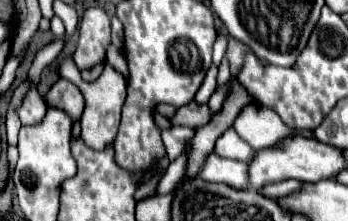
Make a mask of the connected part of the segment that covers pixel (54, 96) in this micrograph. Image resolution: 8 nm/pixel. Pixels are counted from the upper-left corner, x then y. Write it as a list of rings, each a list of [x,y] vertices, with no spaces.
[[[59,78],[53,84],[53,88],[47,92],[45,98],[47,98],[49,104],[63,108],[73,120],[79,120],[81,114],[83,114],[83,106],[85,106],[83,94],[79,92],[79,88],[73,82],[69,82],[65,78]]]

